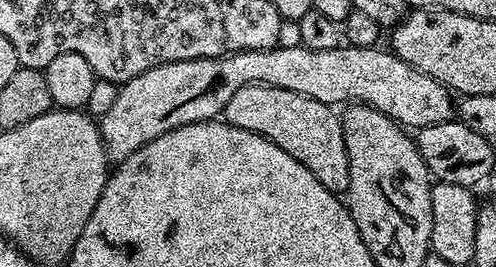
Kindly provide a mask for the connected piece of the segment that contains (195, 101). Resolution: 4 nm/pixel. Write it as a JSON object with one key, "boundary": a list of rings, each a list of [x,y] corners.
{"boundary":[[[343,45],[336,49],[276,46],[268,51],[233,51],[215,59],[162,63],[121,84],[112,109],[100,117],[98,132],[102,134],[107,160],[114,165],[123,163],[136,149],[180,125],[219,118],[232,93],[253,83],[292,89],[292,93],[304,93],[304,97],[331,105],[363,103],[397,120],[406,129],[455,118],[456,103],[450,88],[428,77],[428,73],[420,73],[408,61],[400,61],[393,51],[380,48],[378,45],[366,48]]]}

